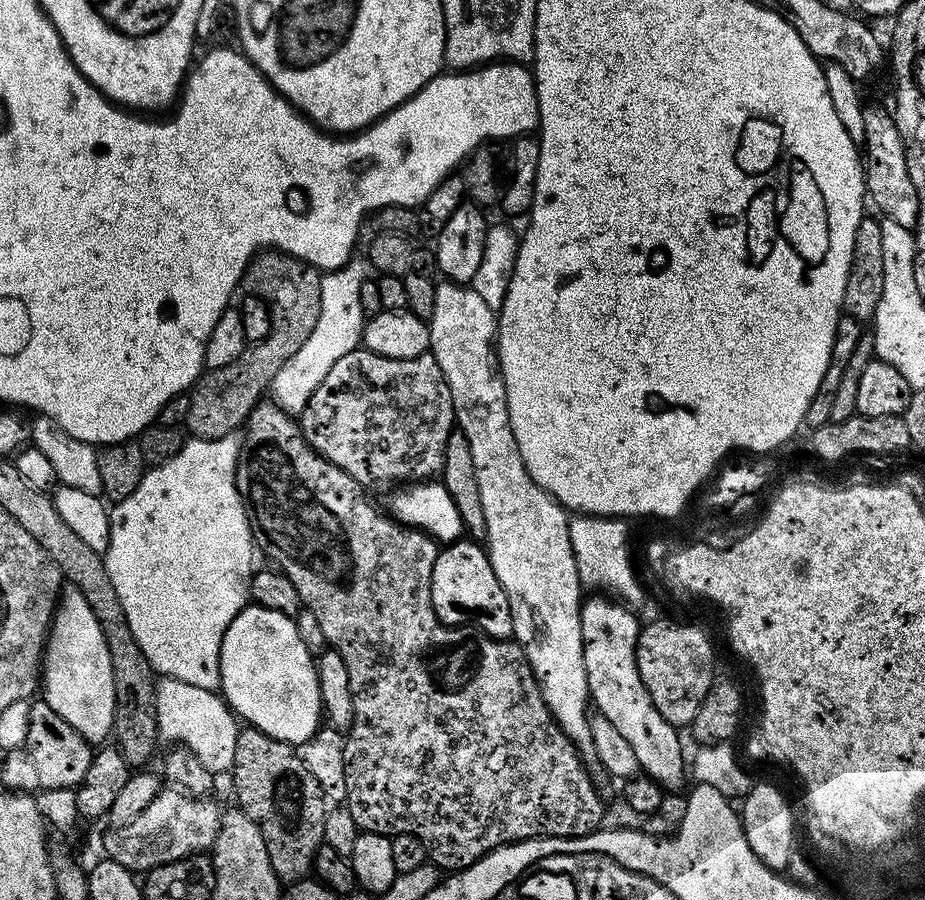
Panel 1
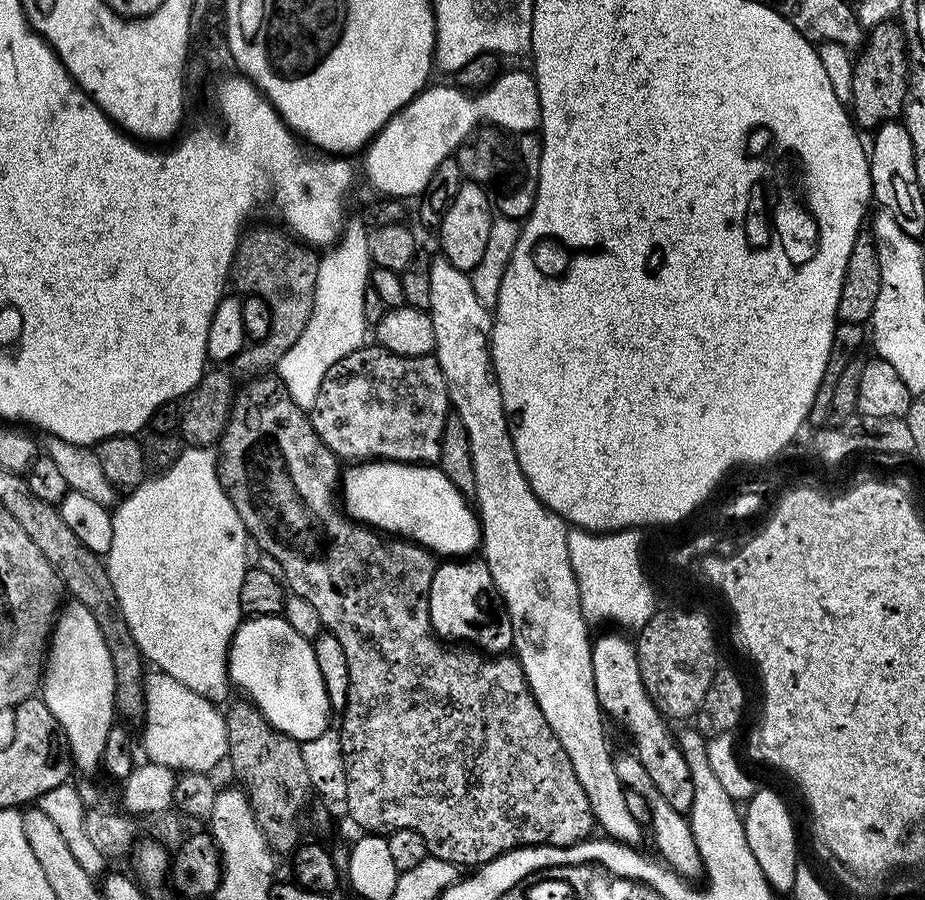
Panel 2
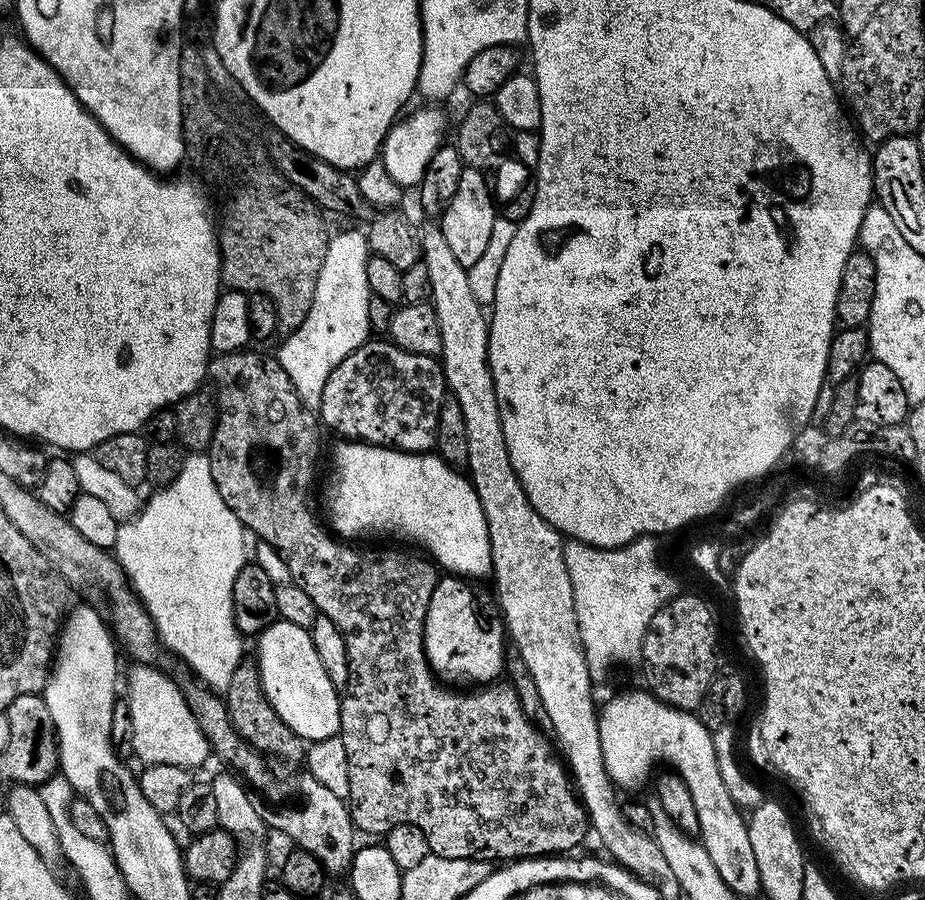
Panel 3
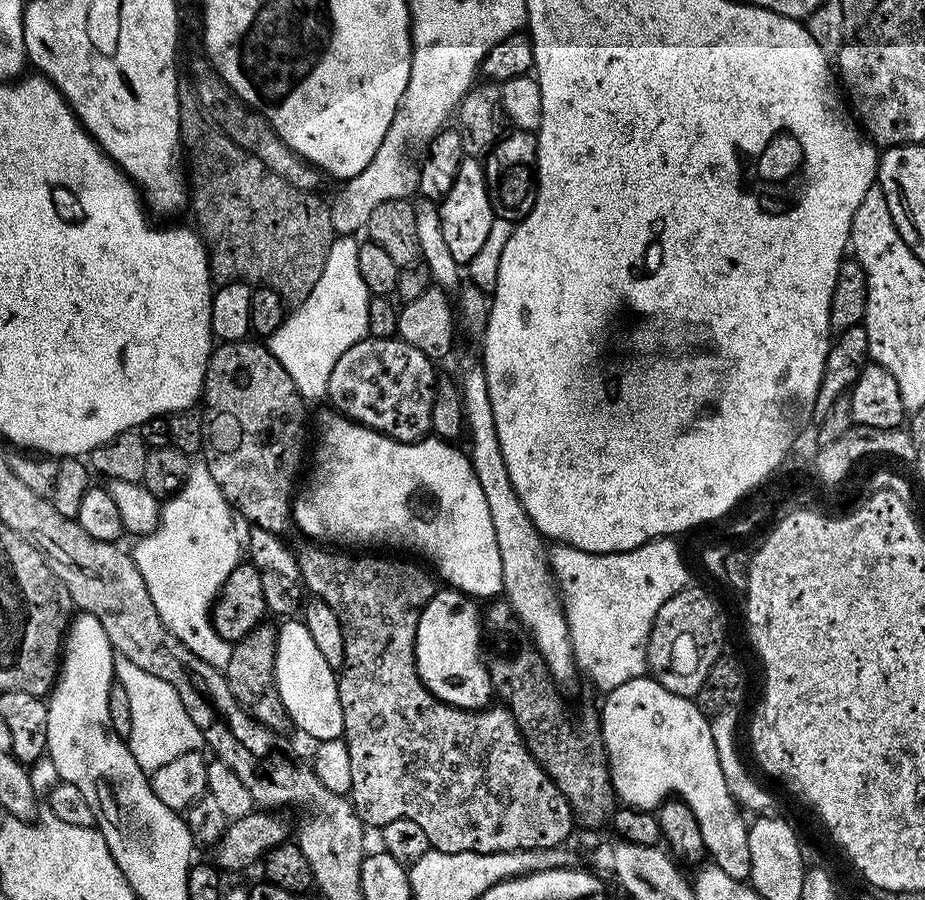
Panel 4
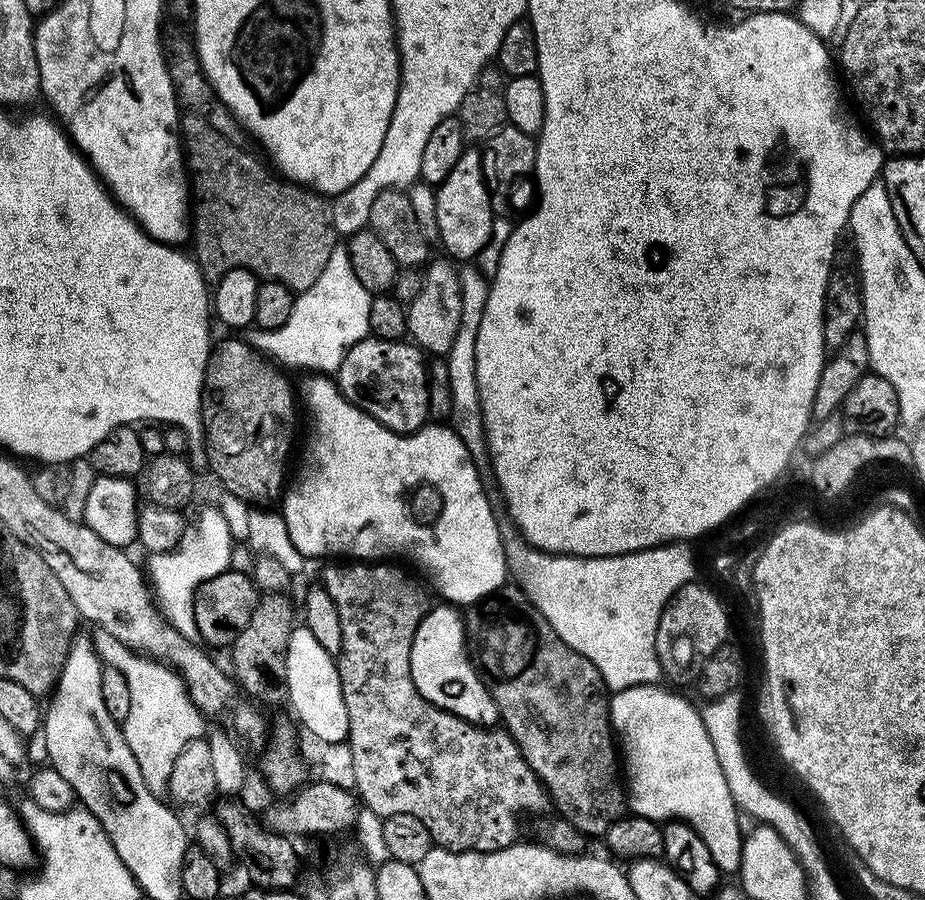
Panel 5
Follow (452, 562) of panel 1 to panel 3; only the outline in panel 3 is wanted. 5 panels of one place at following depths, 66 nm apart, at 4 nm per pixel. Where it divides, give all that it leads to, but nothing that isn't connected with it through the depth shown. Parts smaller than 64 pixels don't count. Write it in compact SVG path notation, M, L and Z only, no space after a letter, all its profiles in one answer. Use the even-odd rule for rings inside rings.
M444 574L433 583L424 619L424 653L432 671L456 680L492 682L504 668L506 625L491 591L455 574Z

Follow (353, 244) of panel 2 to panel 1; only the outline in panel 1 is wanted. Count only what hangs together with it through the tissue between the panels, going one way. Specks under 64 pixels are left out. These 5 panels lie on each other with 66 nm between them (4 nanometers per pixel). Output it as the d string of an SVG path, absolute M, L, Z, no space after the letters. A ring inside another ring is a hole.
M358 260L349 261L341 268L332 272L323 273L320 279L322 288L322 305L319 306L318 323L314 326L310 338L302 342L298 354L278 370L270 389L270 396L275 403L279 404L285 412L298 414L310 402L310 394L318 390L322 378L326 378L330 366L350 354L350 350L361 347L363 327L366 317L361 310L361 303L358 300L358 292L361 290L361 282L365 279L365 263Z

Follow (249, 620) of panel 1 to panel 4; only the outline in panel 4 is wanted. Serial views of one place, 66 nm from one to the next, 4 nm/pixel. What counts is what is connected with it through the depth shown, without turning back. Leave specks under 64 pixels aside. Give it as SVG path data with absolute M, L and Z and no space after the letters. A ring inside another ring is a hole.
M288 618L283 621L284 625L279 625L276 633L276 685L278 686L278 694L282 698L282 706L288 712L289 721L293 725L296 724L308 736L313 736L313 741L319 742L322 740L338 740L344 734L344 715L342 714L342 706L340 705L340 685L338 683L337 673L328 665L326 658L322 658L322 653L319 652L318 646L314 646L314 638L310 638L310 630L306 630L303 622L296 618Z

